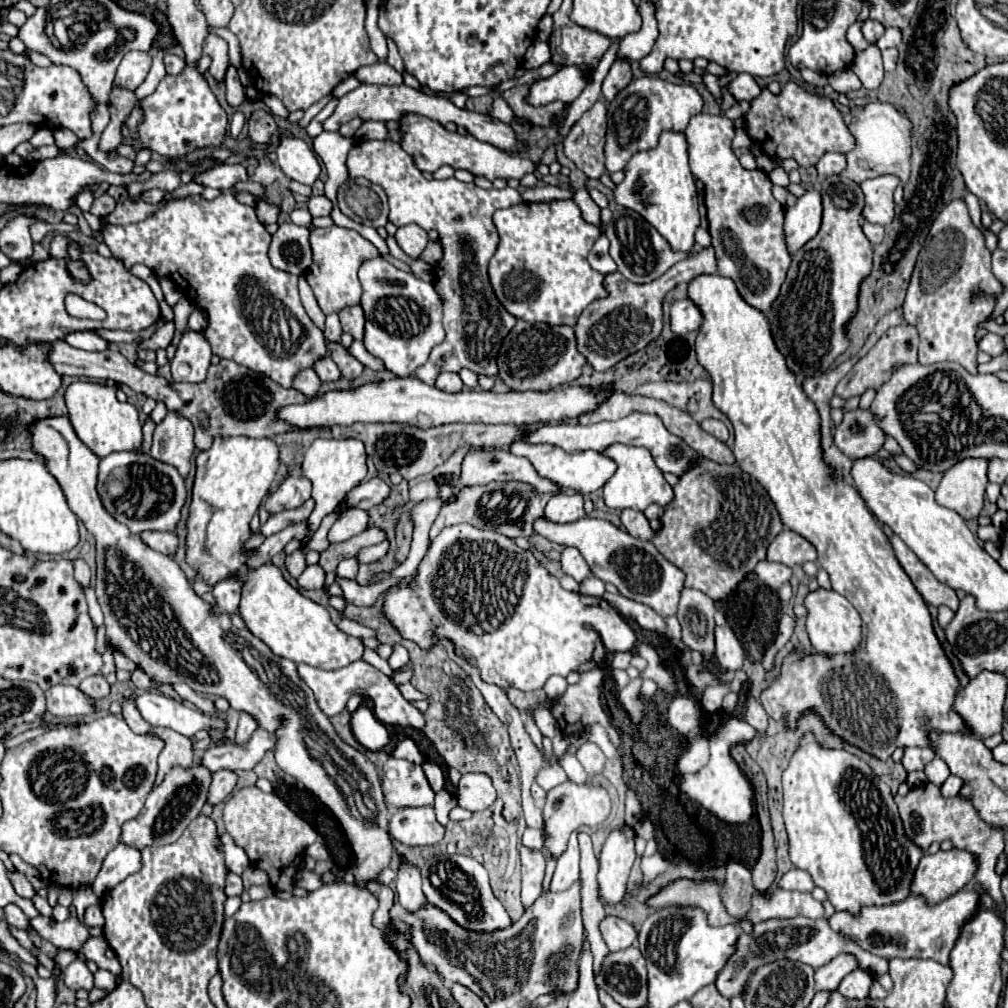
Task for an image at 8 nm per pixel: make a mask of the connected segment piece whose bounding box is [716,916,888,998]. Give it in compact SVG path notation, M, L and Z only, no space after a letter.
M798 916L798 918L790 918L790 920L766 920L766 922L756 924L752 934L744 934L744 932L740 934L738 950L734 952L734 958L730 958L730 962L726 964L726 970L722 970L722 974L718 974L716 988L722 996L732 998L734 994L738 994L738 990L742 990L742 982L746 982L746 974L750 974L750 970L756 970L758 966L764 966L766 962L790 958L790 960L810 964L812 968L820 968L840 954L856 956L858 968L868 972L874 978L880 978L882 974L888 972L888 960L886 958L870 954L870 952L862 950L856 942L846 940L842 934L836 934L830 928L828 918L810 920L810 918Z

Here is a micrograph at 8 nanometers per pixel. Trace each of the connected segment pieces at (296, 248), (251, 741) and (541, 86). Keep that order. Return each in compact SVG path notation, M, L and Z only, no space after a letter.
M284 222L278 226L278 232L272 236L270 260L276 268L290 274L304 274L312 262L312 250L308 242L310 230Z
M258 726L258 730L244 744L208 748L202 764L210 772L218 772L220 768L230 768L234 772L252 770L264 758L264 754L274 746L276 746L276 736Z
M564 66L558 74L534 82L534 86L530 88L530 102L534 102L534 106L544 106L546 102L554 100L570 104L580 96L586 84L588 84L586 68Z

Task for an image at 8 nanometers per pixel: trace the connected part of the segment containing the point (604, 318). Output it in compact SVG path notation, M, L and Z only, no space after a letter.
M706 248L698 254L692 254L690 258L674 264L666 274L660 278L648 282L648 284L634 284L626 280L620 272L608 274L604 278L604 286L608 290L608 298L602 298L598 302L592 302L576 322L576 338L578 338L578 350L588 358L588 364L592 364L596 370L604 372L618 364L620 360L628 358L630 354L650 346L662 332L662 300L666 292L670 292L676 284L689 283L696 276L702 274L716 274L714 266L714 250Z

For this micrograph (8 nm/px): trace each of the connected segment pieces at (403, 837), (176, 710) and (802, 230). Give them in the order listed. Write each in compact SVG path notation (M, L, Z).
M400 808L390 818L390 834L408 846L432 846L444 838L444 826L436 820L434 808Z
M156 690L142 692L138 696L138 710L142 712L142 718L146 718L146 722L150 722L152 726L172 728L188 738L192 738L200 730L226 730L226 722L220 716L188 708L182 702L176 702L174 698L164 696Z
M818 188L808 190L804 196L796 200L794 206L786 210L786 246L790 246L790 254L798 252L808 240L812 240L822 222L822 194Z

